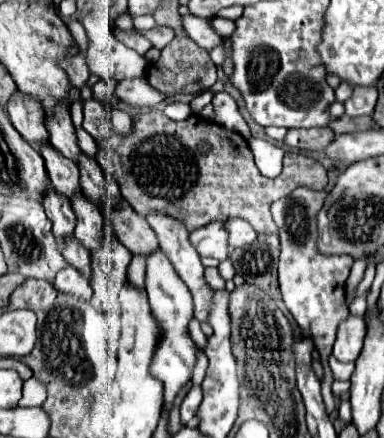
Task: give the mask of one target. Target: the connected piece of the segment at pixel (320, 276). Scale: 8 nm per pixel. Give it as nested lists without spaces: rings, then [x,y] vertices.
[[[295,188],[289,196],[275,200],[271,204],[271,216],[279,228],[281,240],[281,258],[279,258],[279,288],[283,294],[283,302],[297,320],[303,330],[305,338],[315,340],[315,348],[321,354],[323,364],[323,380],[321,380],[321,394],[325,400],[325,408],[331,414],[335,410],[335,396],[331,392],[333,374],[329,368],[329,354],[335,342],[335,332],[339,320],[347,316],[345,308],[345,280],[349,276],[353,256],[349,254],[333,254],[323,256],[317,248],[319,228],[317,228],[317,212],[323,208],[327,192],[311,190],[311,188]]]

